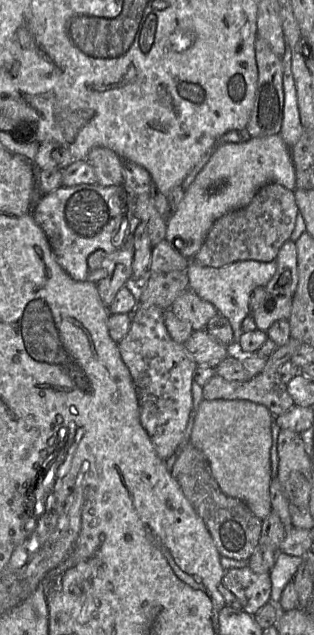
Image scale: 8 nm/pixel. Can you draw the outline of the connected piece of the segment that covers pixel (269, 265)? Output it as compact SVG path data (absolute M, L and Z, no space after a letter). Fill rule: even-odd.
M188 258L188 289L197 294L201 299L215 306L218 313L228 319L234 336L233 351L238 351L239 339L244 333L241 324L250 314L249 302L252 291L258 286L265 286L274 276L277 263L275 260L262 262L256 260L236 261L220 268L202 266L192 258Z

